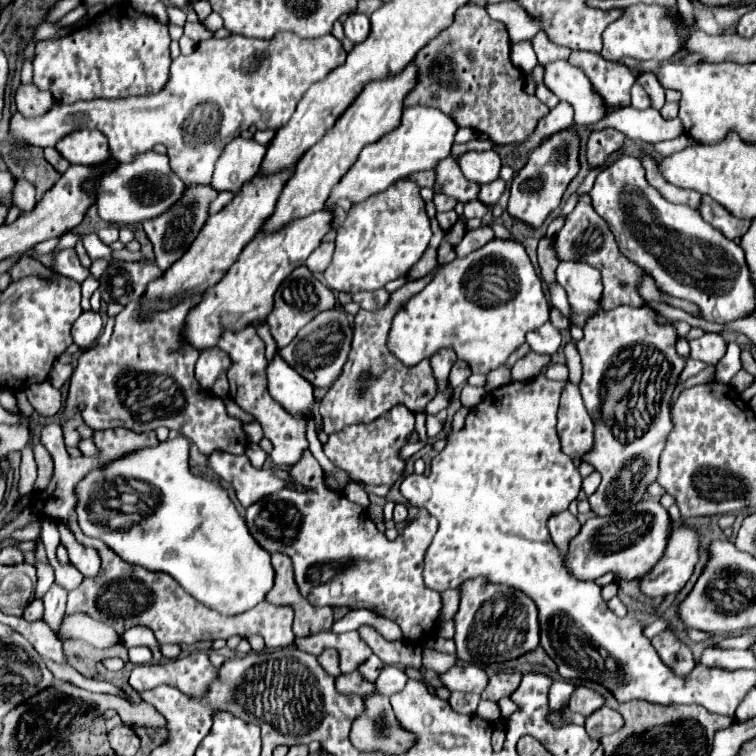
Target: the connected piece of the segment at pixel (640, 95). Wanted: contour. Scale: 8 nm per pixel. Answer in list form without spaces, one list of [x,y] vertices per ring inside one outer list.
[[[634,84],[634,86],[632,86],[632,106],[634,106],[636,110],[646,110],[646,108],[650,108],[648,94],[646,94],[646,90],[644,90],[640,84]]]

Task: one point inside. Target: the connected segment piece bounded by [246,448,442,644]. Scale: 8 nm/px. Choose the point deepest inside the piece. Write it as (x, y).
(340, 559)

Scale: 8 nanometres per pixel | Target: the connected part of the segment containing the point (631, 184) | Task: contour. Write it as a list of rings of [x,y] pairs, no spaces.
[[[622,156],[618,162],[602,170],[594,182],[594,188],[590,190],[590,198],[594,210],[608,222],[610,230],[616,232],[614,236],[620,252],[650,272],[660,290],[682,300],[696,302],[700,306],[702,318],[716,324],[744,318],[754,312],[754,286],[750,284],[750,272],[742,248],[704,222],[698,210],[664,200],[664,196],[660,196],[660,192],[656,192],[656,188],[646,182],[644,168],[636,156]]]

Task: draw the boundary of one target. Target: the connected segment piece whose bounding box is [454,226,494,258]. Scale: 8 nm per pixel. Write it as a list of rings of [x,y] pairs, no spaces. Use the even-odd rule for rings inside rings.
[[[482,226],[482,228],[476,228],[476,230],[468,230],[464,234],[464,238],[456,244],[456,254],[462,258],[478,248],[482,248],[486,242],[490,242],[494,238],[494,230],[490,226]]]

